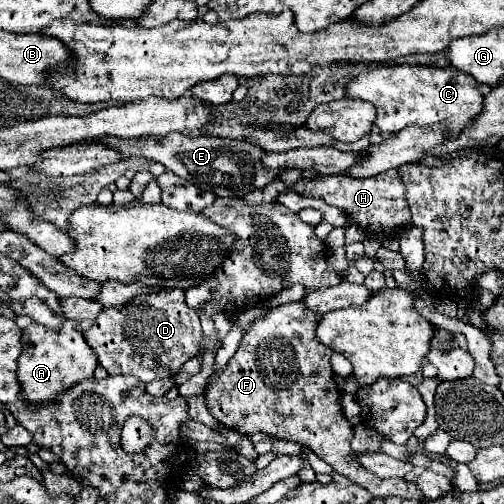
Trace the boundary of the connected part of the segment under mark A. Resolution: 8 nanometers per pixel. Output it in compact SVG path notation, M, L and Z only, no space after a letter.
M65 320L63 326L47 328L43 324L31 324L23 330L23 354L19 356L19 384L23 398L29 402L51 402L63 390L73 384L91 378L95 366L99 364L91 346L83 338L83 330L91 328L93 322L71 322Z

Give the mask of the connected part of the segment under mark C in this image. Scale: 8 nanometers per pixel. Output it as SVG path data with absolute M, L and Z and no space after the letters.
M411 64L371 66L345 84L345 96L371 102L377 108L375 124L381 132L391 134L397 134L411 124L431 126L437 122L445 122L449 130L457 134L481 112L483 102L483 94L477 90L477 82L469 74L453 70L453 66L437 68Z

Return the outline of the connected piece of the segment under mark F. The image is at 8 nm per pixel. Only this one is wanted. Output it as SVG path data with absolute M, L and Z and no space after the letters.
M289 302L271 308L263 318L259 318L249 334L243 336L237 352L229 360L227 368L223 374L213 374L205 398L207 398L207 408L213 414L217 422L221 422L227 428L237 430L239 434L253 434L253 432L263 432L279 440L293 440L299 442L301 446L311 448L321 460L325 460L337 474L343 474L351 478L351 482L367 488L367 492L373 498L391 498L397 496L401 500L421 500L421 492L415 482L407 482L403 478L379 478L363 466L355 466L347 454L351 454L351 438L353 438L353 426L347 422L347 418L341 412L339 398L341 392L337 390L337 384L333 380L333 370L329 364L331 348L323 346L319 340L315 340L315 330L319 324L317 314L313 310L305 310L303 302Z

